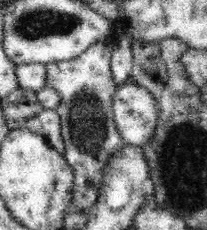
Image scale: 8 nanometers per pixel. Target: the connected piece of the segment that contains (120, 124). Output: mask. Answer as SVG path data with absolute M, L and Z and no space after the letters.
M132 82L119 85L113 95L113 119L125 144L143 148L158 122L153 94Z

